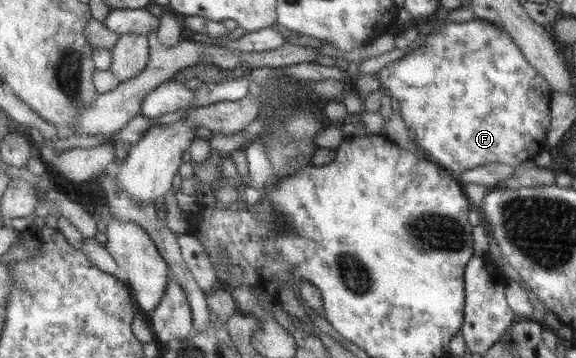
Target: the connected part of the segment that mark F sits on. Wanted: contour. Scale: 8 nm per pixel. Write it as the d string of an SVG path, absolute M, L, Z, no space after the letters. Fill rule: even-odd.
M486 20L445 22L437 32L427 36L423 45L407 50L375 76L379 78L381 90L397 99L400 116L415 133L414 142L421 151L455 177L466 169L486 163L520 165L533 159L545 145L552 93L547 80L527 63L506 31Z

